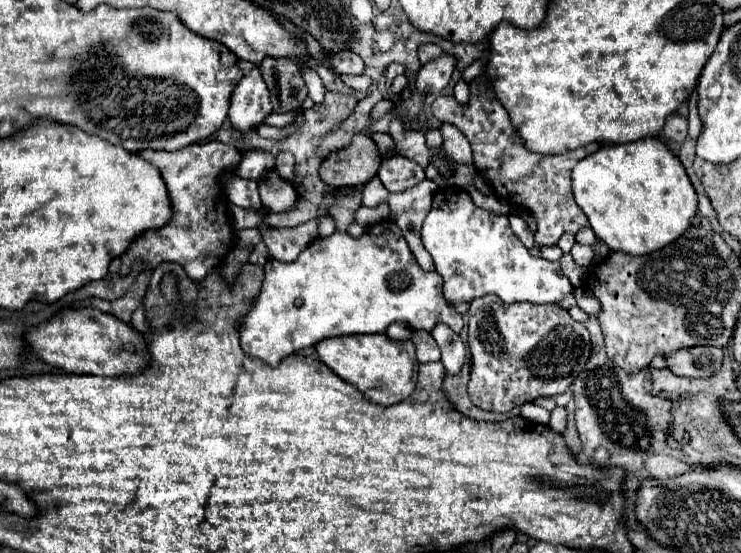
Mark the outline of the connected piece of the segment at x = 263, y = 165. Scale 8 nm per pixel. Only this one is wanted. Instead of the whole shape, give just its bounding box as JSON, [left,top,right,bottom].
[238,152,274,180]

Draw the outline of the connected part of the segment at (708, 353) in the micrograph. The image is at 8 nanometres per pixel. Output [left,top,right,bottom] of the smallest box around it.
[664,346,724,378]

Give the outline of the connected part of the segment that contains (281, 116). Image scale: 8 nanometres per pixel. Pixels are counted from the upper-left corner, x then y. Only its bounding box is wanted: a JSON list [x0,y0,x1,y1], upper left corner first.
[264,109,304,128]

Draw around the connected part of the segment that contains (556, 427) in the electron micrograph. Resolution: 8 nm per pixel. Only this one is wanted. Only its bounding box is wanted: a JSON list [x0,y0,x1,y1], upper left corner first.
[548,408,566,434]

